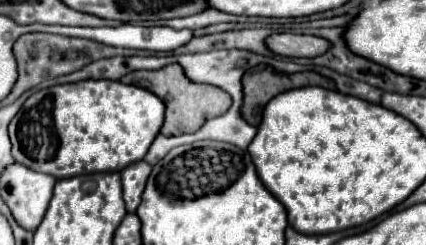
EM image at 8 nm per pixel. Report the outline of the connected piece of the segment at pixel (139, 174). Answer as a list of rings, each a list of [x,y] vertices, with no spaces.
[[[146,161],[132,163],[124,171],[120,171],[120,175],[122,175],[122,189],[124,189],[124,201],[126,201],[128,213],[136,213],[150,171],[152,171],[152,165],[148,165]]]

